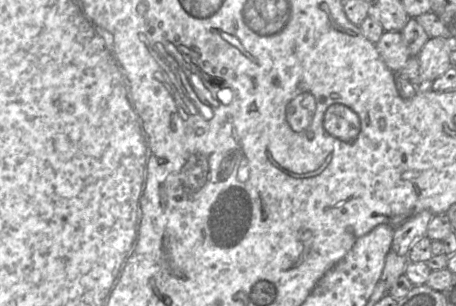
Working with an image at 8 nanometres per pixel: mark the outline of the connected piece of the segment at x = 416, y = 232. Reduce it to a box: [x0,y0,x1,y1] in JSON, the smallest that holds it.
[391,211,434,256]

